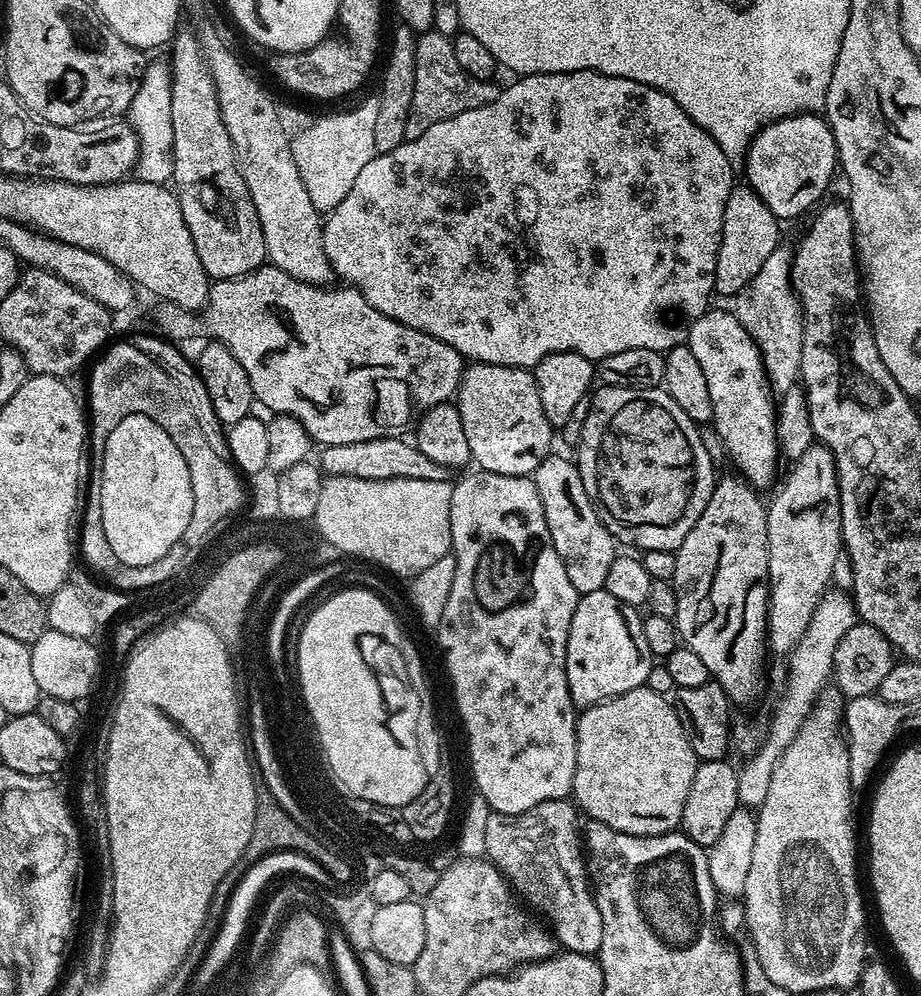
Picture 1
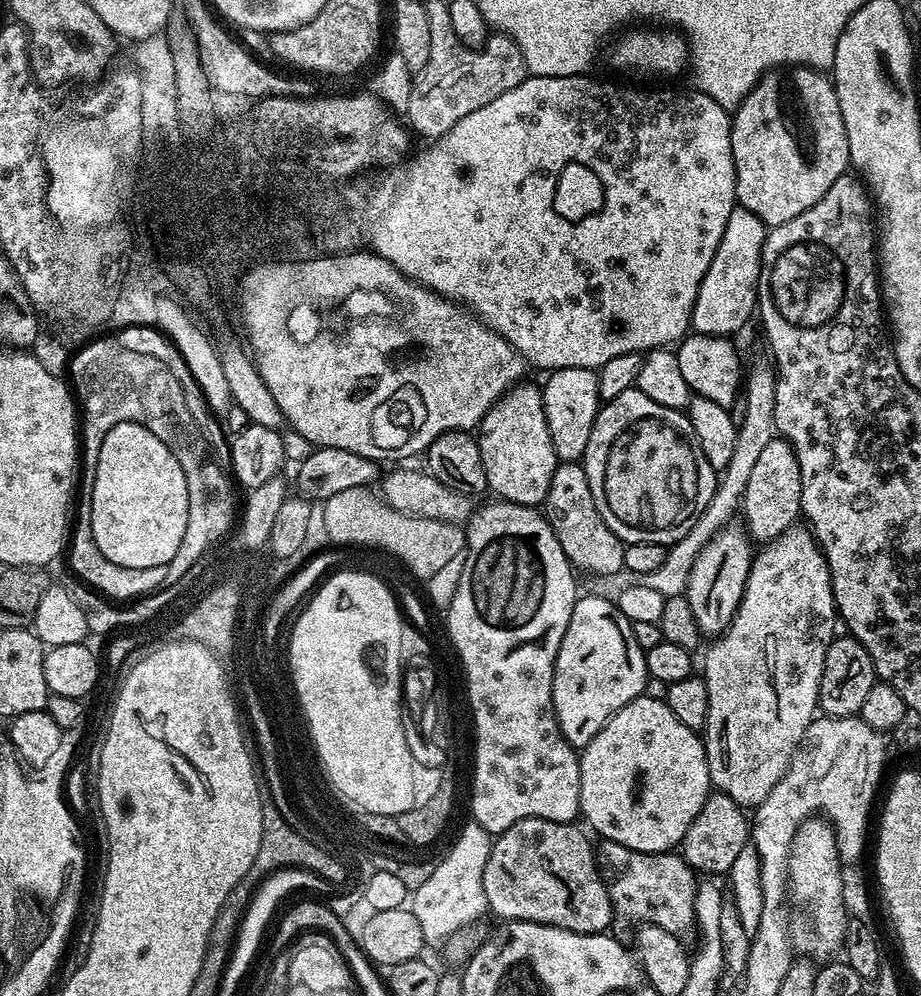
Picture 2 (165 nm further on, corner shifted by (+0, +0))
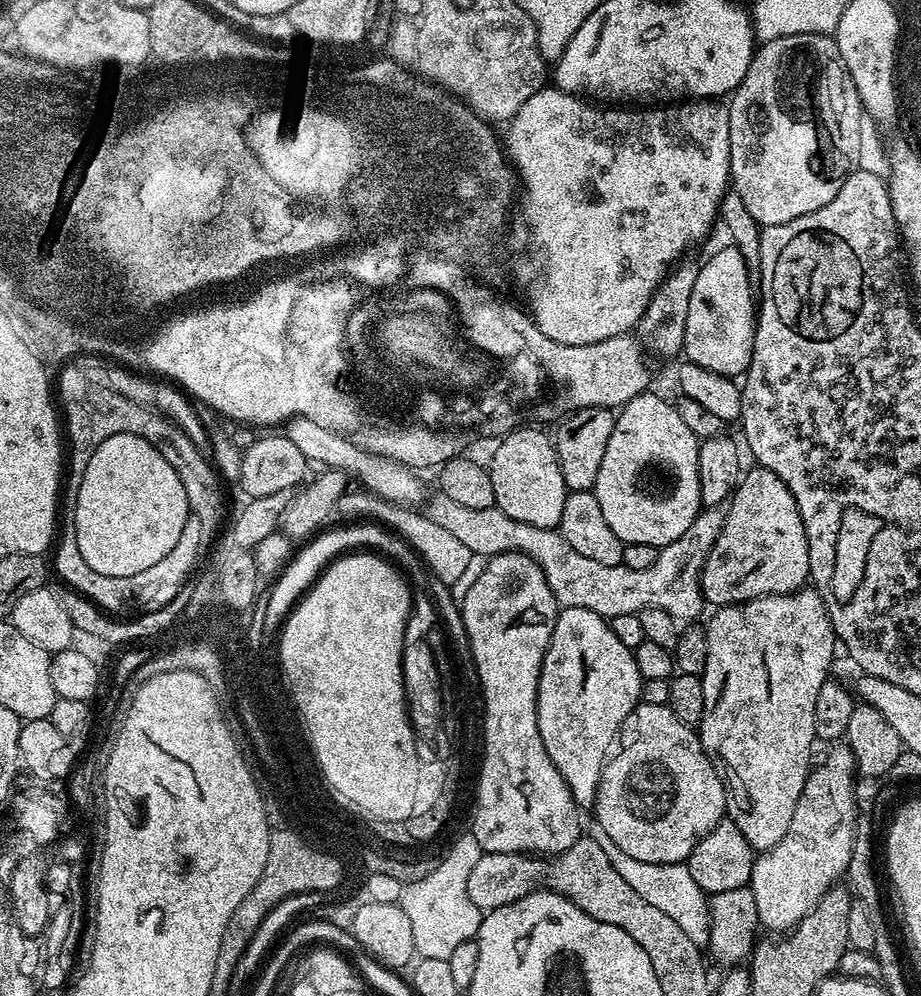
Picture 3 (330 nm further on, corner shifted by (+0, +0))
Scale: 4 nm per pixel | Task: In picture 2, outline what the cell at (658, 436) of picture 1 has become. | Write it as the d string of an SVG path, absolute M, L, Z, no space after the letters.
M634 386L623 390L613 400L601 403L582 463L594 506L598 506L598 514L602 514L602 522L606 522L606 526L610 526L610 530L614 530L617 538L625 544L676 544L691 530L702 510L706 510L718 479L717 469L712 468L702 454L694 426L690 426L687 415L678 408L658 406L658 402L646 398L646 394Z

